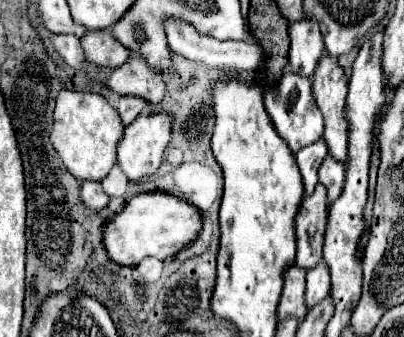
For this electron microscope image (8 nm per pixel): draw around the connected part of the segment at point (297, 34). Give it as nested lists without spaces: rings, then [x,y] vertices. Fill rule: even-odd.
[[[302,18],[288,28],[290,34],[290,54],[288,62],[292,72],[300,76],[312,76],[316,70],[316,60],[324,52],[324,40],[314,18]]]

